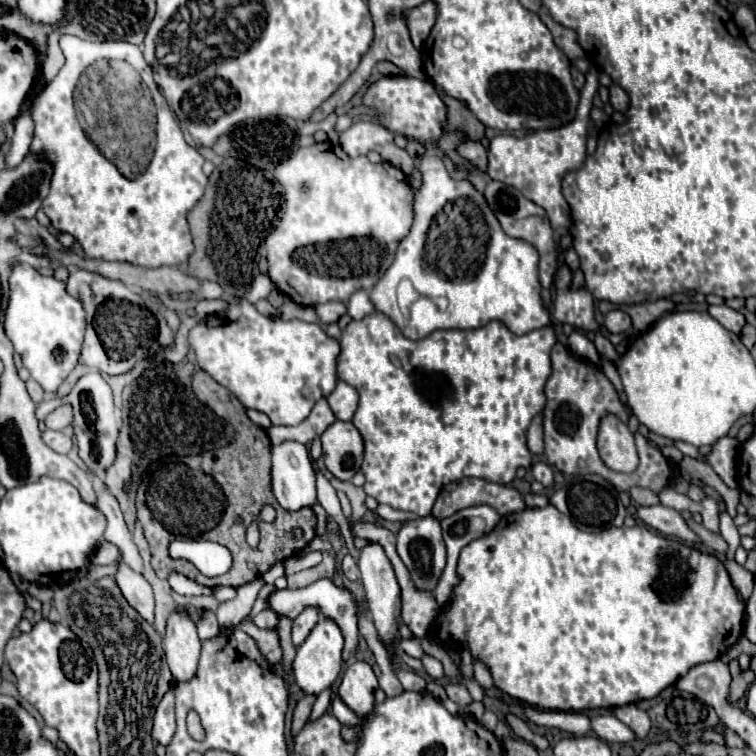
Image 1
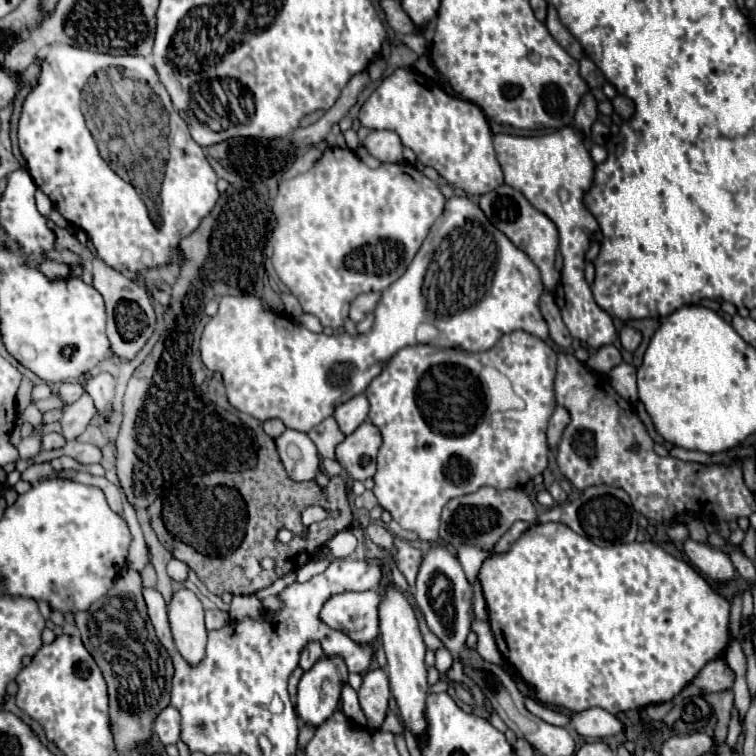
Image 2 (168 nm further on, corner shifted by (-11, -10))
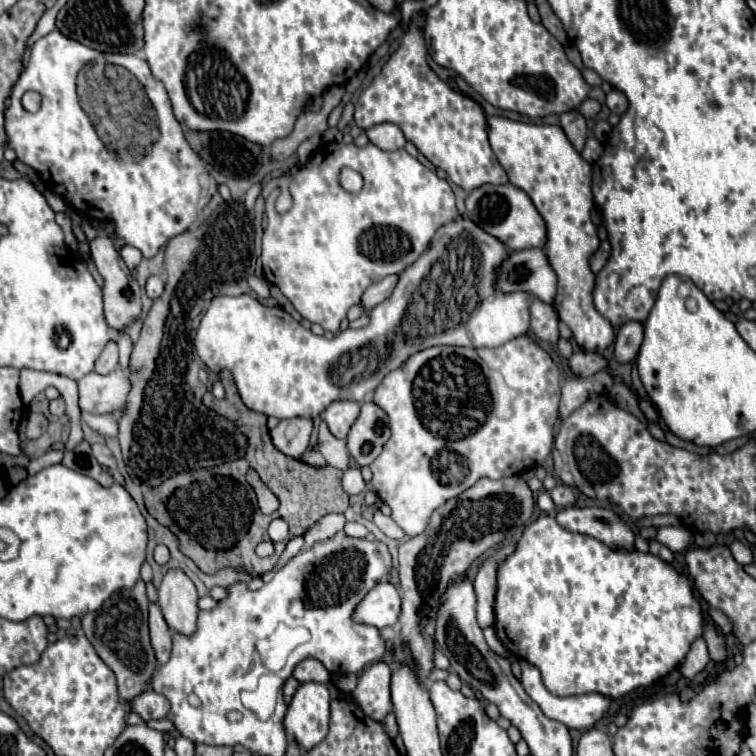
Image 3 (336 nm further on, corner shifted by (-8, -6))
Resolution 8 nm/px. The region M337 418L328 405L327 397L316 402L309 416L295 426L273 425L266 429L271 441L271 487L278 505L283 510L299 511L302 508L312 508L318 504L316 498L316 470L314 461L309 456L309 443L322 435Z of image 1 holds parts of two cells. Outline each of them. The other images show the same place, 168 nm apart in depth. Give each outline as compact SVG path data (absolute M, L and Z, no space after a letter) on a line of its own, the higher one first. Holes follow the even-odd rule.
M327 397L316 402L309 416L295 426L273 425L266 429L271 445L278 446L284 442L297 442L309 445L314 439L322 435L337 418L328 405Z
M284 442L278 446L271 445L271 487L278 505L283 510L299 511L312 508L318 504L316 498L316 470L314 461L309 456L308 446L297 442Z

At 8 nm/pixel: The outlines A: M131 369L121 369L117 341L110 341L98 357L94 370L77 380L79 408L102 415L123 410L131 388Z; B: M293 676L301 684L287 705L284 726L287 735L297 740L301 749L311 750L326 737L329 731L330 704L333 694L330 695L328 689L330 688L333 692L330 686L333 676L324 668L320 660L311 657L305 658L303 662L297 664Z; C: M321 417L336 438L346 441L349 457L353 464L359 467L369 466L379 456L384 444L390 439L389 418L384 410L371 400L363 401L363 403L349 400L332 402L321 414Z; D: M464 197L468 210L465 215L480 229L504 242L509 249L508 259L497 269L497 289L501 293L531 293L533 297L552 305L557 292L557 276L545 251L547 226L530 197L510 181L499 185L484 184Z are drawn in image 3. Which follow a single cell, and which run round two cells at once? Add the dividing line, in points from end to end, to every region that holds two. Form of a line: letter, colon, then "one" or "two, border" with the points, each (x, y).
A: two, border (119, 368), (114, 368), (104, 374), (92, 371)
B: two, border (301, 682), (313, 680), (329, 684)
C: two, border (361, 403), (359, 414), (351, 424), (345, 439)
D: two, border (544, 249), (532, 247), (509, 251)

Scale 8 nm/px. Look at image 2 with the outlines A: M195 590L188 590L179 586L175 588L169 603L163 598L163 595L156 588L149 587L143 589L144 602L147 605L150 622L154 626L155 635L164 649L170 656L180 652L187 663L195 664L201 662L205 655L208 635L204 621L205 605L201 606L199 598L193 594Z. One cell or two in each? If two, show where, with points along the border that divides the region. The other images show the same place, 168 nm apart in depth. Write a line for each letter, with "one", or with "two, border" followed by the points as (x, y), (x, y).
A: two, border (168, 603), (166, 607), (167, 621), (176, 650)

